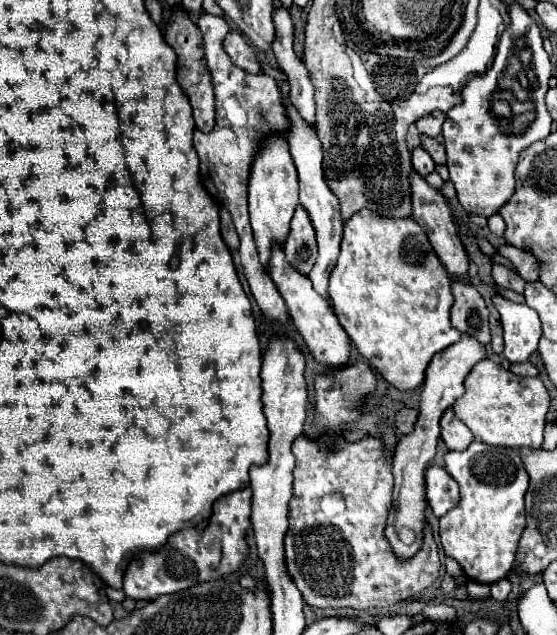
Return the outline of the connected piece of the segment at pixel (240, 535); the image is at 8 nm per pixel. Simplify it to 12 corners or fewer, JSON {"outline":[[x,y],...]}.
{"outline":[[248,487],[216,503],[124,573],[126,597],[154,601],[240,571],[250,557]]}

